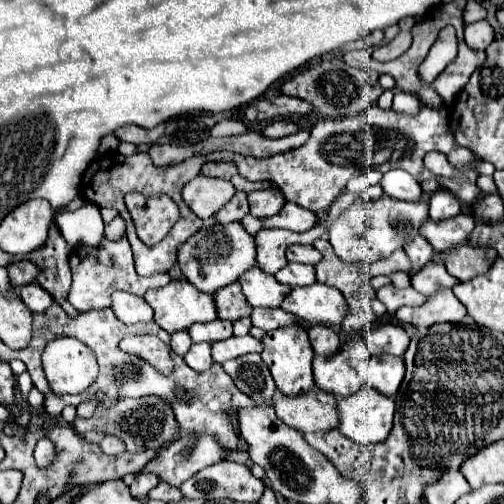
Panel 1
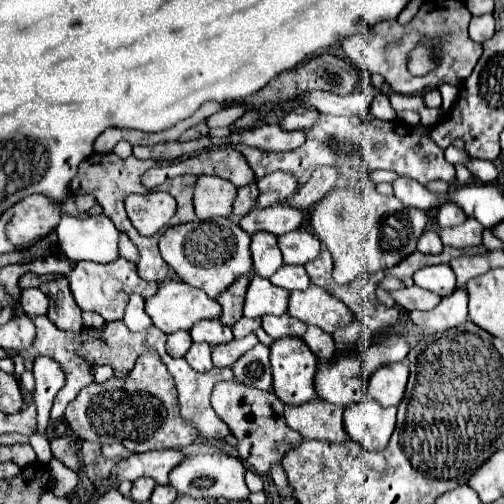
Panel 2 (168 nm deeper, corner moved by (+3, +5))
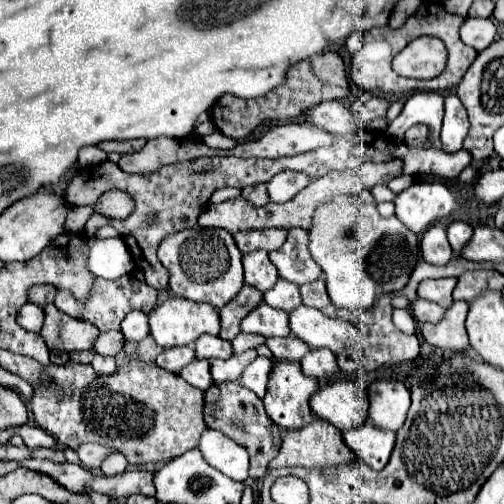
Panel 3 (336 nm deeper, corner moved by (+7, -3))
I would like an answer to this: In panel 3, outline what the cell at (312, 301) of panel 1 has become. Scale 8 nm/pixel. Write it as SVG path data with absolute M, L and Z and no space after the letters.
M299 306L289 312L289 328L311 348L329 348L335 354L361 340L361 334L351 322L329 318L321 310L309 306Z

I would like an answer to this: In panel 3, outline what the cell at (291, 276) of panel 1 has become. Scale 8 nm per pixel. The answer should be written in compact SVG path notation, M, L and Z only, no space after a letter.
M279 278L277 284L263 294L263 300L267 304L271 304L273 308L281 308L285 312L291 312L293 308L301 306L301 292L299 292L297 284L291 284L291 282Z

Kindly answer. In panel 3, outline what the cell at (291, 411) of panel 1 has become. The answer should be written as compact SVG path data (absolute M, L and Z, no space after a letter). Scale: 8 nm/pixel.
M313 416L313 420L297 430L285 430L283 444L279 454L269 462L269 470L281 468L281 466L305 466L305 468L321 468L321 466L333 466L333 464L345 464L353 460L353 450L345 444L341 430L337 430L333 424L319 420Z

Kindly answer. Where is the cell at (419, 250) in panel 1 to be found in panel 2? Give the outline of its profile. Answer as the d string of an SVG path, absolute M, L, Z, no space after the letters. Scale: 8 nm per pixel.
M427 230L427 232L423 232L423 236L419 238L417 250L419 250L419 252L425 252L425 254L441 254L443 242L441 242L441 238L439 238L437 232Z

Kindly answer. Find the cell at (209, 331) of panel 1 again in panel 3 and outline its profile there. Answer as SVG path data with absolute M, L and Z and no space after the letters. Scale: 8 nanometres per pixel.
M205 334L205 336L199 336L197 342L195 342L195 352L197 352L197 358L207 358L207 360L215 360L215 358L229 358L233 354L231 350L231 344L219 336L211 336L211 334Z

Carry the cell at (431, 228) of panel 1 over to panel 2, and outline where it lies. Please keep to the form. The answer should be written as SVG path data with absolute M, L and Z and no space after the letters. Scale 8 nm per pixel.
M469 218L465 224L455 226L455 228L441 228L441 226L433 226L433 228L439 232L443 244L445 246L453 246L453 248L479 246L481 240L483 240L481 238L483 226L477 220L473 220L473 218Z

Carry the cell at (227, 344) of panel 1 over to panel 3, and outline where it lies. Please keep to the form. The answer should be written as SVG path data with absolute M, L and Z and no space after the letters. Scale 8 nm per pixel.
M253 348L241 352L241 354L233 354L227 360L211 360L211 376L213 380L225 382L225 380L239 380L241 372L257 358L257 352Z

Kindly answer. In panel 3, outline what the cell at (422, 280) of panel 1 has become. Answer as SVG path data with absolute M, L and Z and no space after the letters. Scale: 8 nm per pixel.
M439 278L439 280L423 280L417 288L417 296L437 302L443 308L449 308L449 304L453 302L451 292L455 288L457 280L455 278Z

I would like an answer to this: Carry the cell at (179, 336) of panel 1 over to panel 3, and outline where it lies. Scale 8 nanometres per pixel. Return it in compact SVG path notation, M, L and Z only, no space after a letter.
M173 346L173 348L167 348L163 350L159 356L157 356L157 366L173 372L173 374L179 374L181 368L185 364L189 364L189 360L195 358L195 350L191 346Z

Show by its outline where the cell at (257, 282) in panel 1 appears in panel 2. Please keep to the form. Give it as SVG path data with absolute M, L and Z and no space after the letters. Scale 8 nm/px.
M253 274L249 290L247 290L243 314L247 318L263 318L267 314L285 314L287 302L289 302L289 292Z

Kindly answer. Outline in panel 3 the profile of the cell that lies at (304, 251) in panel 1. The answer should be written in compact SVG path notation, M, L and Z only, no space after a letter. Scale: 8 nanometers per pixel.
M293 228L289 230L287 242L279 250L269 252L269 258L279 270L279 276L299 286L305 282L313 282L323 274L321 268L317 268L317 262L309 256L307 240L307 230Z

